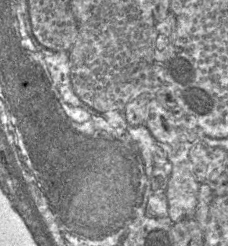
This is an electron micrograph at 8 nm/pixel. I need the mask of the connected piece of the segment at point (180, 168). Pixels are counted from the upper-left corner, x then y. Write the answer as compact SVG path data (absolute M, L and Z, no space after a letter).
M189 161L173 165L165 190L168 201L168 219L173 223L194 217L198 204L200 183L194 177Z

